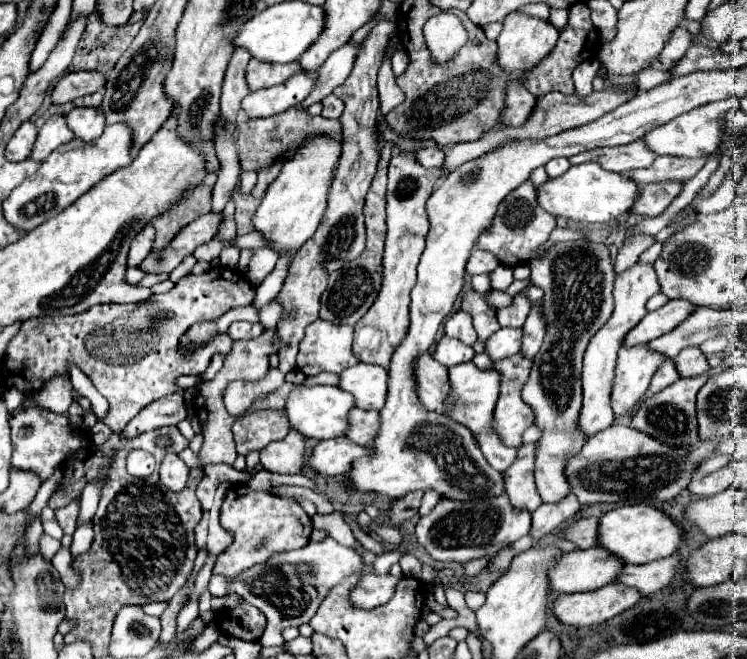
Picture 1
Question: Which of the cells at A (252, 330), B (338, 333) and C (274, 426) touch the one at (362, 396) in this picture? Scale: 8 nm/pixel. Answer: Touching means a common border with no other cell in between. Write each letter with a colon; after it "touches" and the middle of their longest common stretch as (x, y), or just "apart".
A: apart
B: touches (348, 367)
C: apart

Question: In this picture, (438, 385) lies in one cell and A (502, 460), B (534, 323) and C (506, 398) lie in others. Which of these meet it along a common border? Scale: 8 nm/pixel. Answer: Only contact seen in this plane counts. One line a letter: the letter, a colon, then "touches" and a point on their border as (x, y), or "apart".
A: touches (447, 392)
B: apart
C: apart

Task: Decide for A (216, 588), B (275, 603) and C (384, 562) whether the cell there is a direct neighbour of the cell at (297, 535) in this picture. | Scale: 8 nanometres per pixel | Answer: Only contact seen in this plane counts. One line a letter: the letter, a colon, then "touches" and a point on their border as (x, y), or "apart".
A: touches (221, 575)
B: touches (269, 558)
C: apart

